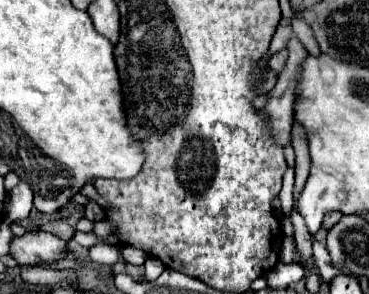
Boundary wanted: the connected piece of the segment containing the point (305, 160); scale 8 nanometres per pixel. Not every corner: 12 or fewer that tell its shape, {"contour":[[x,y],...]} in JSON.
{"contour":[[292,126],[292,146],[296,150],[296,186],[304,186],[310,172],[310,156],[306,138],[298,126]]}

